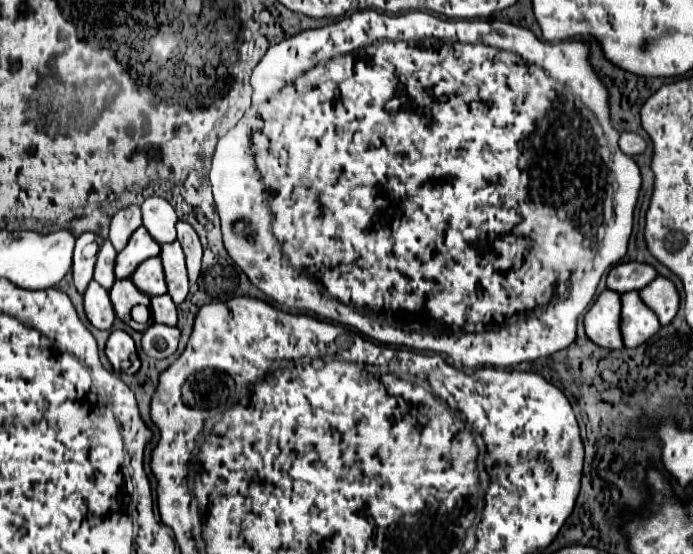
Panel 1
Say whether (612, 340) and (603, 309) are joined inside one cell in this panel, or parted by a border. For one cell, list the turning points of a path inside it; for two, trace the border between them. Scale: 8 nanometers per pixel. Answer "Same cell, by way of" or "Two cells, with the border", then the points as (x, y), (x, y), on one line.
Same cell, by way of (606, 325)

